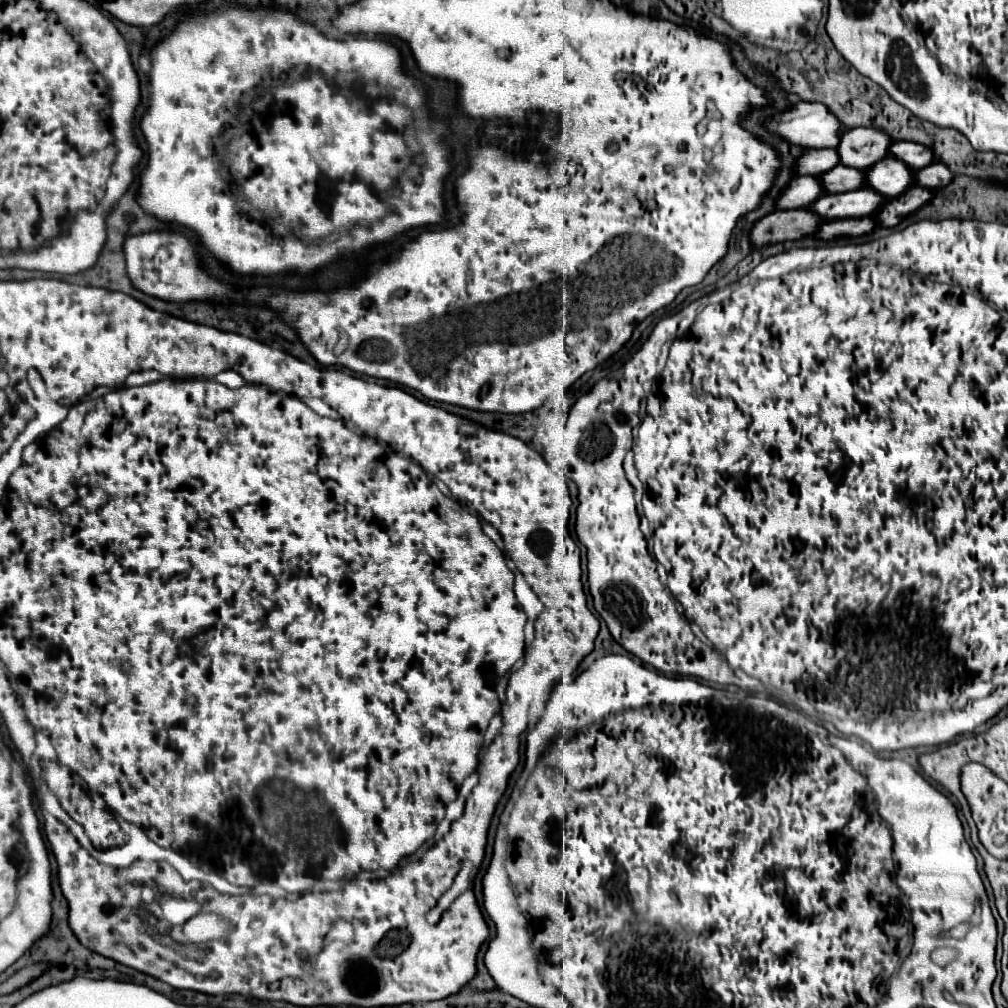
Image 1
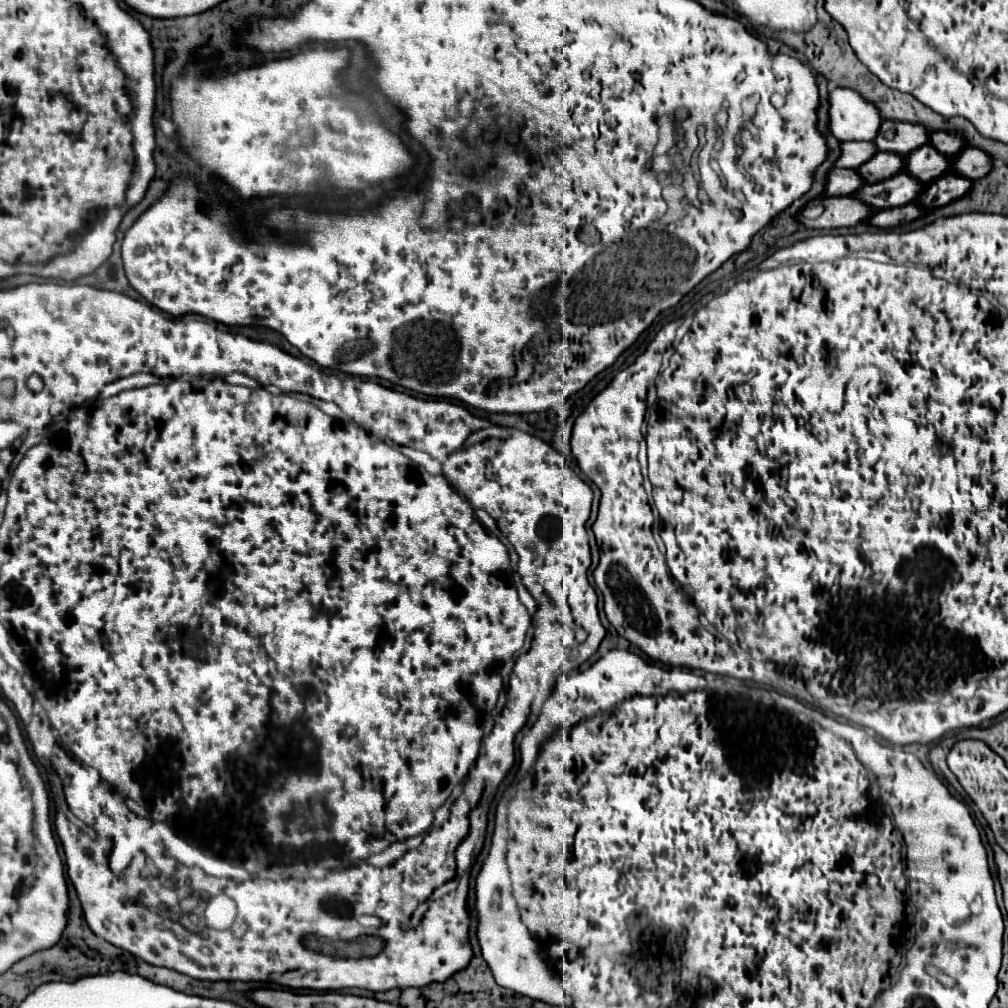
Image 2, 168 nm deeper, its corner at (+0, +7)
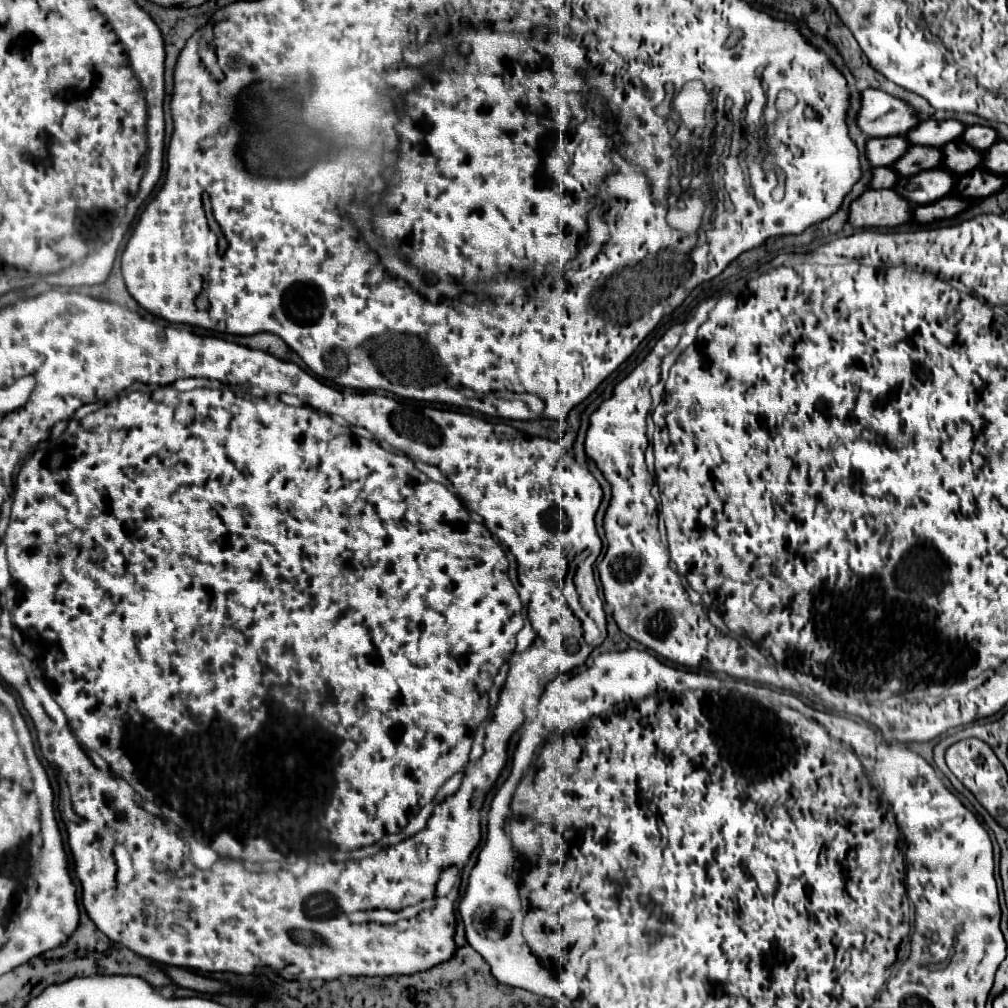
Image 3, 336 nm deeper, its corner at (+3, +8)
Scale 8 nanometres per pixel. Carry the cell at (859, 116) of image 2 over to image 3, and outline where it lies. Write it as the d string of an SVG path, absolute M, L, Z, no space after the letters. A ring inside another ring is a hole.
M878 89L862 91L858 125L870 137L906 135L918 123L920 119L916 115L916 109L910 107L906 101Z

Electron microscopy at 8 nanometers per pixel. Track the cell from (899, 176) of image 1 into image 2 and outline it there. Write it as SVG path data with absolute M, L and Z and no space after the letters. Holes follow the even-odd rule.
M921 146L905 156L905 172L917 178L921 184L935 180L949 170L949 158L941 156L935 148Z

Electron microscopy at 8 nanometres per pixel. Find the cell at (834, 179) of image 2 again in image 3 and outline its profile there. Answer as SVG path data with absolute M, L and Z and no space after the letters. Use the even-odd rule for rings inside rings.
M880 167L874 171L874 179L872 179L872 187L874 189L892 189L896 183L900 181L900 175L896 173L894 167Z

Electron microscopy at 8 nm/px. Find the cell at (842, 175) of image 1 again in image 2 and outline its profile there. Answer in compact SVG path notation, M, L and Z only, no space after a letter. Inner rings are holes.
M877 152L873 158L869 158L865 164L861 164L857 168L857 174L873 184L877 180L887 180L889 176L895 176L897 172L901 172L905 166L903 158L897 154L889 154L889 152Z

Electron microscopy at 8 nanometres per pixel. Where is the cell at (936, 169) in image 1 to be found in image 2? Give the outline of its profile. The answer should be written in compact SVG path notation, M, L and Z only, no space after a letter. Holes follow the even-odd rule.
M963 148L957 156L953 156L951 160L951 172L965 176L969 180L977 180L981 176L985 176L985 172L989 172L991 168L991 160L985 156L985 152L977 150L977 148Z

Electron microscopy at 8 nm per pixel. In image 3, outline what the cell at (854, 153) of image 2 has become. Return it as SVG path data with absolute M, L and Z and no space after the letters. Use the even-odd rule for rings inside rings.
M874 137L866 145L866 157L874 167L894 165L908 149L910 141L906 137L886 137L886 139Z

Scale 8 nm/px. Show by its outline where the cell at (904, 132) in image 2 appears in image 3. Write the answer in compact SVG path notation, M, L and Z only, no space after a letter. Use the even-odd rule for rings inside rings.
M948 119L948 121L922 121L918 127L914 127L914 131L908 133L908 139L912 145L918 143L926 143L932 147L944 147L950 141L956 141L964 135L966 125L962 121L956 119Z

